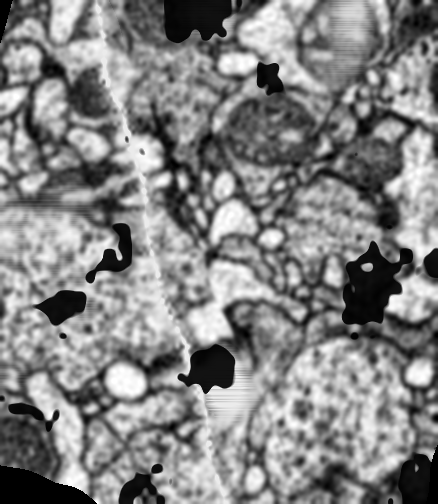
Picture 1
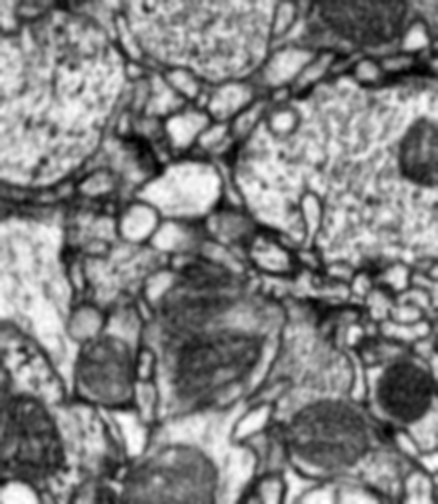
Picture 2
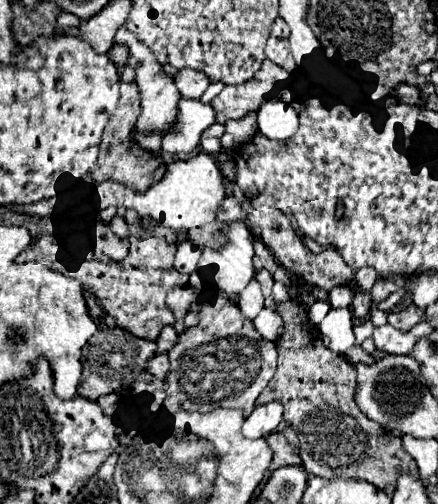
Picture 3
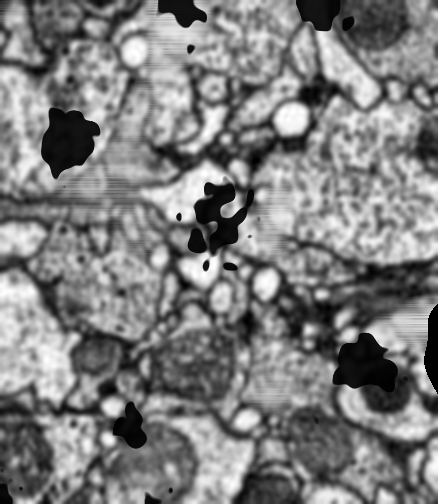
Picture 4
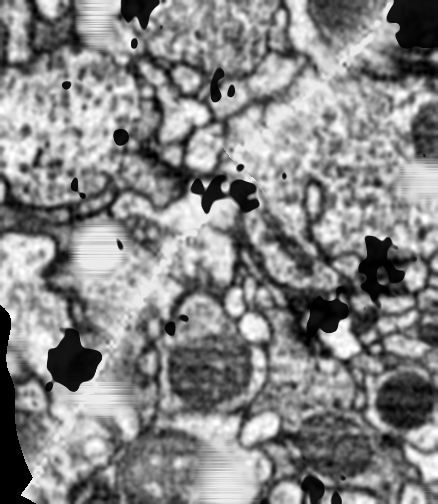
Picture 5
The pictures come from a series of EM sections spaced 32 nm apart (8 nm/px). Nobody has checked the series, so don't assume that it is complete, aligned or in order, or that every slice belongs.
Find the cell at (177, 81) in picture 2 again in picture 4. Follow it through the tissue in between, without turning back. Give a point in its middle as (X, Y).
(215, 89)

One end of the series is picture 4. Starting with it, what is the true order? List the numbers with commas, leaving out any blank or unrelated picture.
4, 1, 3, 5, 2

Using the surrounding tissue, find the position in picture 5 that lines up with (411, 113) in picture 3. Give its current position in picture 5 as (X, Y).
(419, 85)

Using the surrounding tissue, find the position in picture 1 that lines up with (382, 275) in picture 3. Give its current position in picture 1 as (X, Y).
(80, 210)

